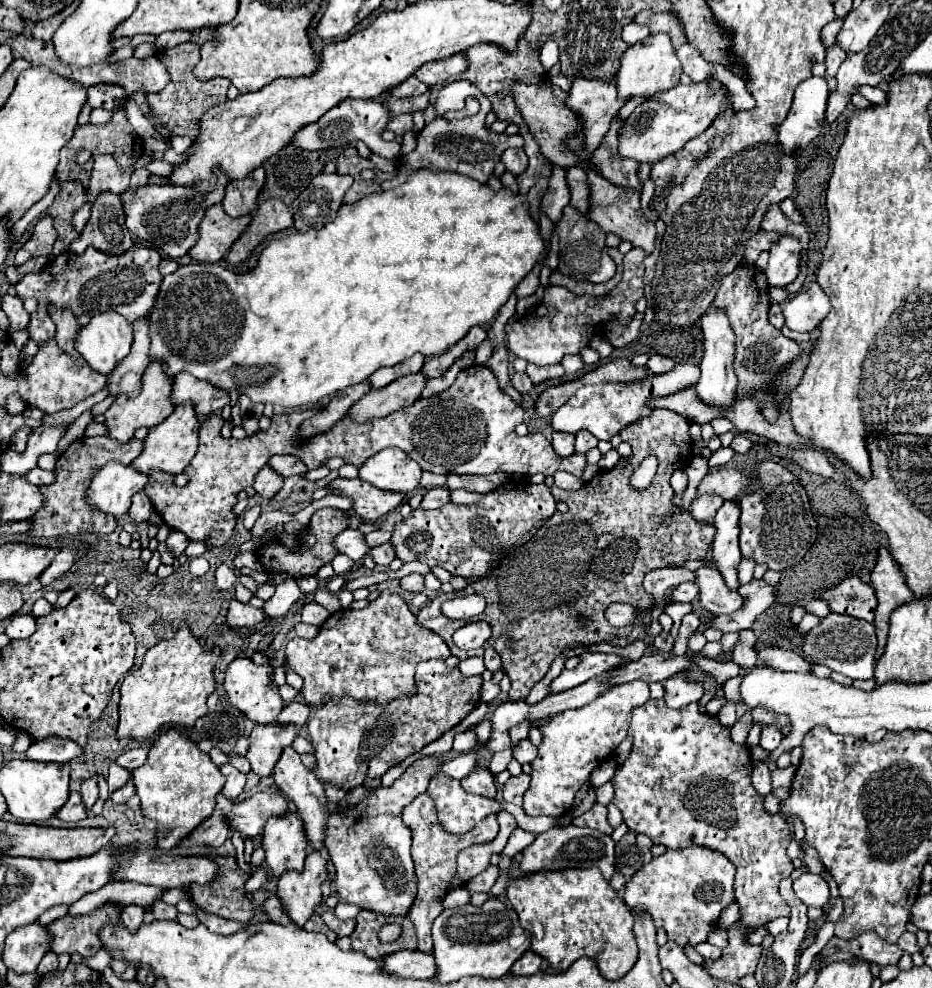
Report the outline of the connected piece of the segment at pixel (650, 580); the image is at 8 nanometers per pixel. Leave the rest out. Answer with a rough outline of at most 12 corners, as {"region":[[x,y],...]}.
{"region":[[683,567],[653,569],[643,587],[655,609],[665,609],[667,589],[691,581]]}

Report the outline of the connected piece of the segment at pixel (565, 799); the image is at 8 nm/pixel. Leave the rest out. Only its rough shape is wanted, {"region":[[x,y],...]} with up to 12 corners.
{"region":[[649,685],[611,687],[551,717],[523,809],[567,815],[627,737]]}

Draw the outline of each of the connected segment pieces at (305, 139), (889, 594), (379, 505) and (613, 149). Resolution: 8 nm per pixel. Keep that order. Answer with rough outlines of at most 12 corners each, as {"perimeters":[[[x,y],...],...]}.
{"perimeters":[[[343,99],[293,145],[307,151],[363,141],[397,161],[399,143],[381,139],[389,111],[367,99]],[[883,545],[871,571],[879,599],[877,653],[883,655],[891,613],[911,603],[903,573]],[[333,479],[327,489],[351,499],[353,513],[375,521],[407,495],[361,479]],[[611,127],[591,155],[595,169],[621,187],[641,191],[639,165],[617,157],[617,133]]]}

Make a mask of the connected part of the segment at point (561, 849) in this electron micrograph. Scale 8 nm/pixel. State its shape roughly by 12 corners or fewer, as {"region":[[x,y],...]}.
{"region":[[553,827],[523,851],[521,871],[615,871],[615,843],[589,827]]}

